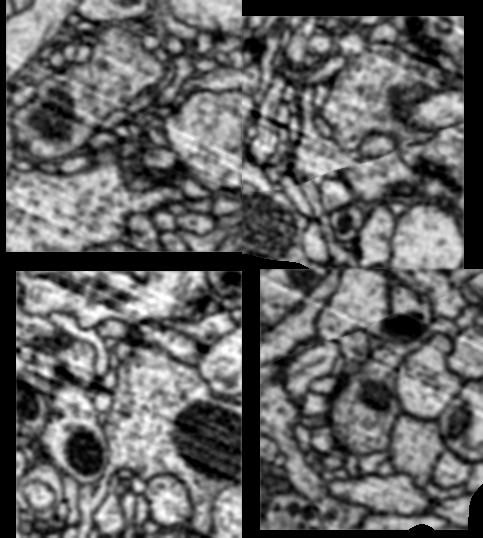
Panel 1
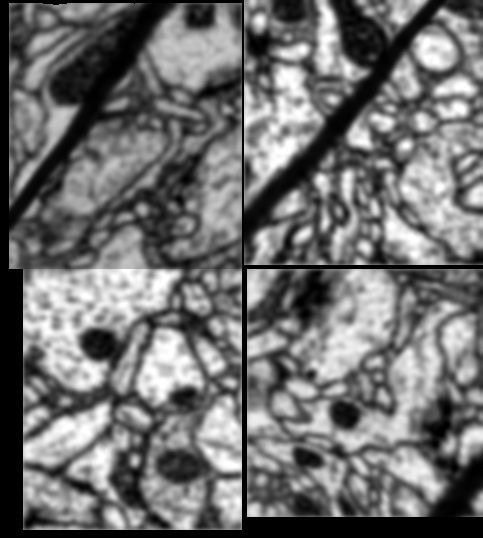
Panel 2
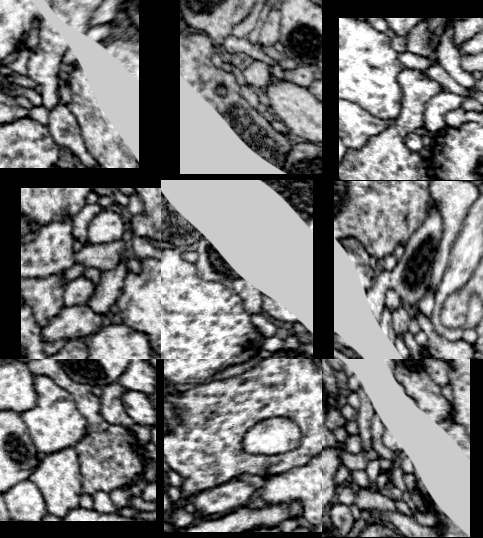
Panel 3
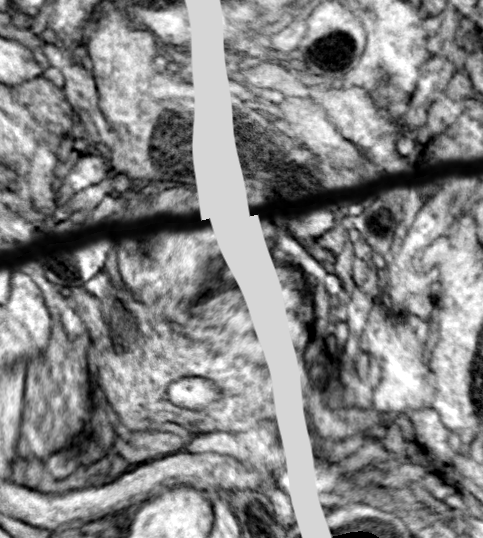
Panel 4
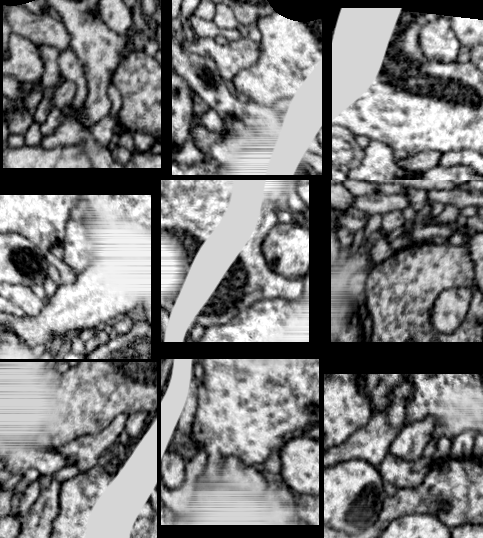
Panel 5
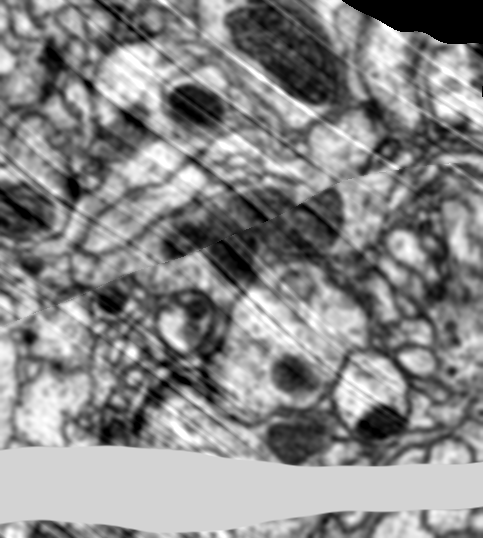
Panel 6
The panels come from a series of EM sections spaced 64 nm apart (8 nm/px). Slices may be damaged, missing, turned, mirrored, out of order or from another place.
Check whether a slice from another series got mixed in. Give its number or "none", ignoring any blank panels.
none

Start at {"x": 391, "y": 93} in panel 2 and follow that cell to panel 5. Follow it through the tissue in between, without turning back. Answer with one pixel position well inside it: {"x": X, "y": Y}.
{"x": 339, "y": 197}

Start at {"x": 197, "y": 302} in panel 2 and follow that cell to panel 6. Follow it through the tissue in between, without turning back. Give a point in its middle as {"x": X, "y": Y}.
{"x": 382, "y": 298}

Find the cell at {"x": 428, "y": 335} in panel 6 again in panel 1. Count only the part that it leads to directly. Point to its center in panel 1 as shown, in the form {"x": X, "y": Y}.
{"x": 172, "y": 243}

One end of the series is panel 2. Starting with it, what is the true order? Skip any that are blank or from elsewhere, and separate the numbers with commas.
2, 1, 5, 3, 4, 6

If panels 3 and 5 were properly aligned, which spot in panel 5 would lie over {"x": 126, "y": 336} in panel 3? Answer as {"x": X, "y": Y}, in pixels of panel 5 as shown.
{"x": 290, "y": 454}

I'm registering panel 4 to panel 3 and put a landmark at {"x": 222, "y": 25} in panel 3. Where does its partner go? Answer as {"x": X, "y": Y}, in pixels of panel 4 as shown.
{"x": 173, "y": 22}

